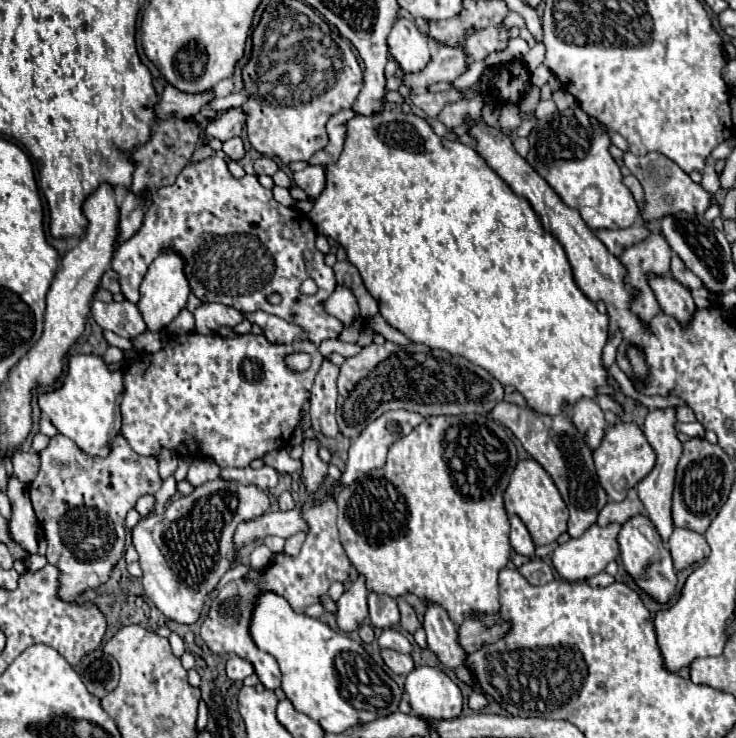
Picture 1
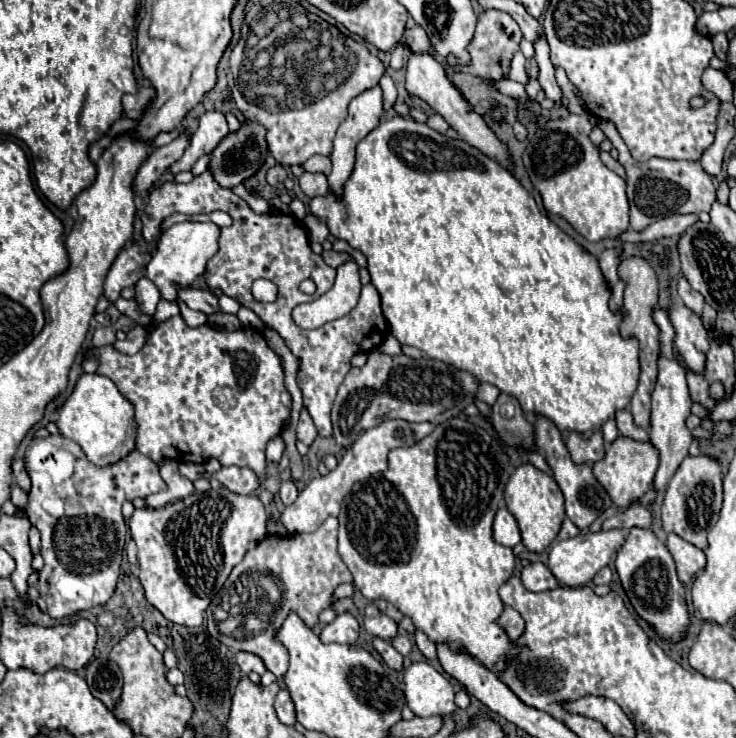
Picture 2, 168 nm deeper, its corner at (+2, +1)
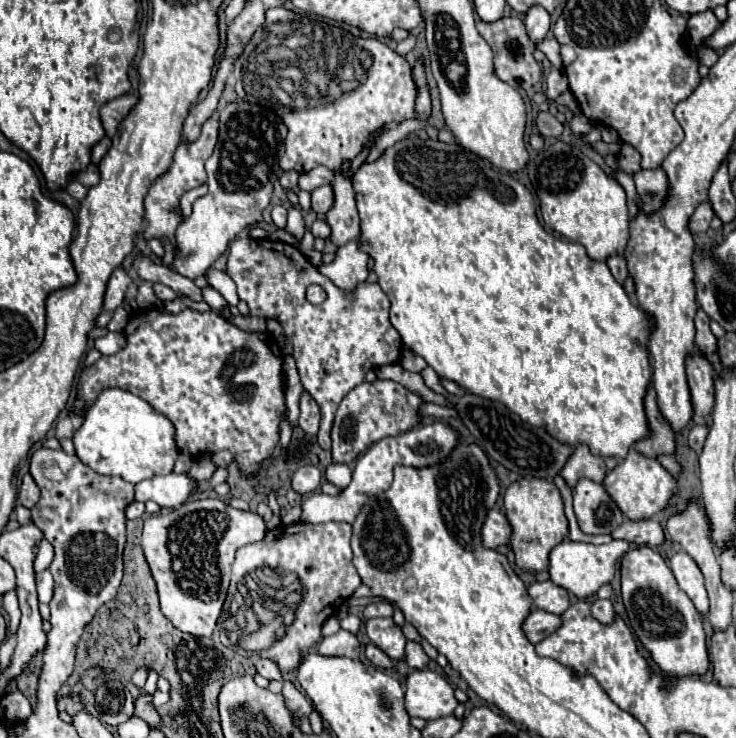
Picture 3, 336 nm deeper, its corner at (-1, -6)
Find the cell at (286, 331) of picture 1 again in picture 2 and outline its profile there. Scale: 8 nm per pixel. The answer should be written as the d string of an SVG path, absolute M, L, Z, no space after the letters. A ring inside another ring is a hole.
M214 292L214 296L218 298L222 312L226 312L226 314L236 314L236 312L240 310L240 304L238 304L236 300L228 298L228 296L222 296L222 292Z

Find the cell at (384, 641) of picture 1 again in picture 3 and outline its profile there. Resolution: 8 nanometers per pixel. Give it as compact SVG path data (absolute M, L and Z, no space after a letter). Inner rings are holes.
M409 641L407 643L407 659L405 661L413 669L425 669L427 663L429 663L429 657L425 655L425 651L423 651L423 647L419 643Z

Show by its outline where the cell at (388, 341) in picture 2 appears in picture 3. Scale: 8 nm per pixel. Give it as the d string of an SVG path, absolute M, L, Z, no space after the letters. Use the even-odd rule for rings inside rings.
M403 351L399 365L401 365L403 369L407 369L407 371L413 371L413 373L421 373L421 371L427 367L425 359L419 357L419 355L415 355L415 353L411 353L411 351Z

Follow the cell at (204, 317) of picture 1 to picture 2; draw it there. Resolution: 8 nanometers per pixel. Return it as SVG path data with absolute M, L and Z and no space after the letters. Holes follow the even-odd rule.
M184 288L178 292L178 300L182 300L188 308L204 312L204 314L218 314L220 304L218 300L208 292L208 290L194 290L194 288Z

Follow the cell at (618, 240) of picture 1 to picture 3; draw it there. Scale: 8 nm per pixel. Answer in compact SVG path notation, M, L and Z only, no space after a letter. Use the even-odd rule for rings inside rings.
M703 201L703 203L695 209L695 213L691 215L691 219L689 219L689 229L691 229L691 233L707 231L713 217L715 217L715 211L713 211L711 203L709 203L709 201Z

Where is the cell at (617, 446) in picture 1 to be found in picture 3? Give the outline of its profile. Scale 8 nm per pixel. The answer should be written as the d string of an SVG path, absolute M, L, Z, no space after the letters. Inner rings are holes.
M631 449L629 455L613 471L607 473L603 485L611 499L617 503L617 507L633 521L651 519L653 515L665 511L677 489L675 477L657 459L647 459L635 449Z

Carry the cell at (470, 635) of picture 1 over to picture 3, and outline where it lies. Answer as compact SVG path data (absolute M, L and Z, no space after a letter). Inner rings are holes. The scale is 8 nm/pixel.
M535 609L523 623L523 631L527 633L531 643L539 643L545 637L549 637L551 633L555 633L561 627L561 615L553 615L547 613L543 609Z

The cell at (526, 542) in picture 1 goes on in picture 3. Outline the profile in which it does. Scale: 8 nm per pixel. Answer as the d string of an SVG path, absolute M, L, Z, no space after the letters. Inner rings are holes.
M489 509L481 527L483 547L495 549L497 545L509 543L509 537L511 537L511 525L507 523L507 517L499 509Z

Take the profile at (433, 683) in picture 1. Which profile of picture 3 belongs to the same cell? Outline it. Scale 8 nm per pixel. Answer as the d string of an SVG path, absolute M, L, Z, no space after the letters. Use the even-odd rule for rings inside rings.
M413 671L405 685L405 711L409 717L433 721L455 711L457 699L451 685L435 671Z

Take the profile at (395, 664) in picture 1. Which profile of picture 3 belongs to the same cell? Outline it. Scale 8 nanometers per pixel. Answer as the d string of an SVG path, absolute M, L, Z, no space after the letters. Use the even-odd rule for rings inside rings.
M369 643L369 645L365 647L365 657L367 657L373 665L377 665L377 667L381 667L381 669L391 669L391 667L393 667L393 661L391 661L379 647L375 647L373 643Z

